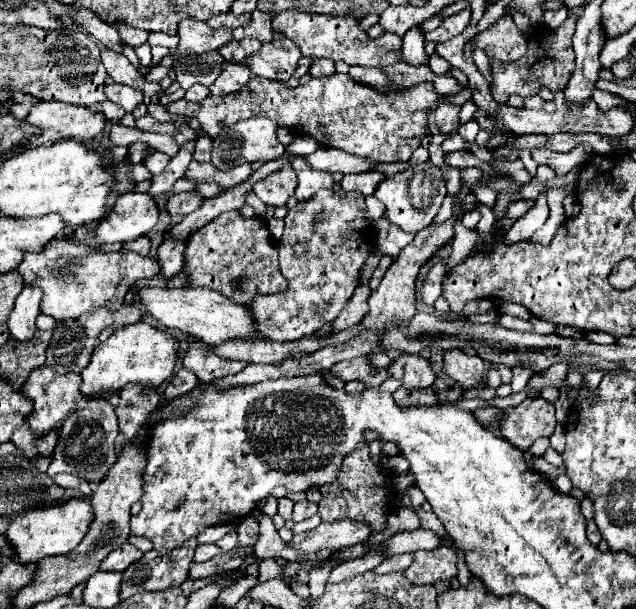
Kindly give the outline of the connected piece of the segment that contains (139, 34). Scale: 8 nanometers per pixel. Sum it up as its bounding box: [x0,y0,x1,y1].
[111,22,147,44]

